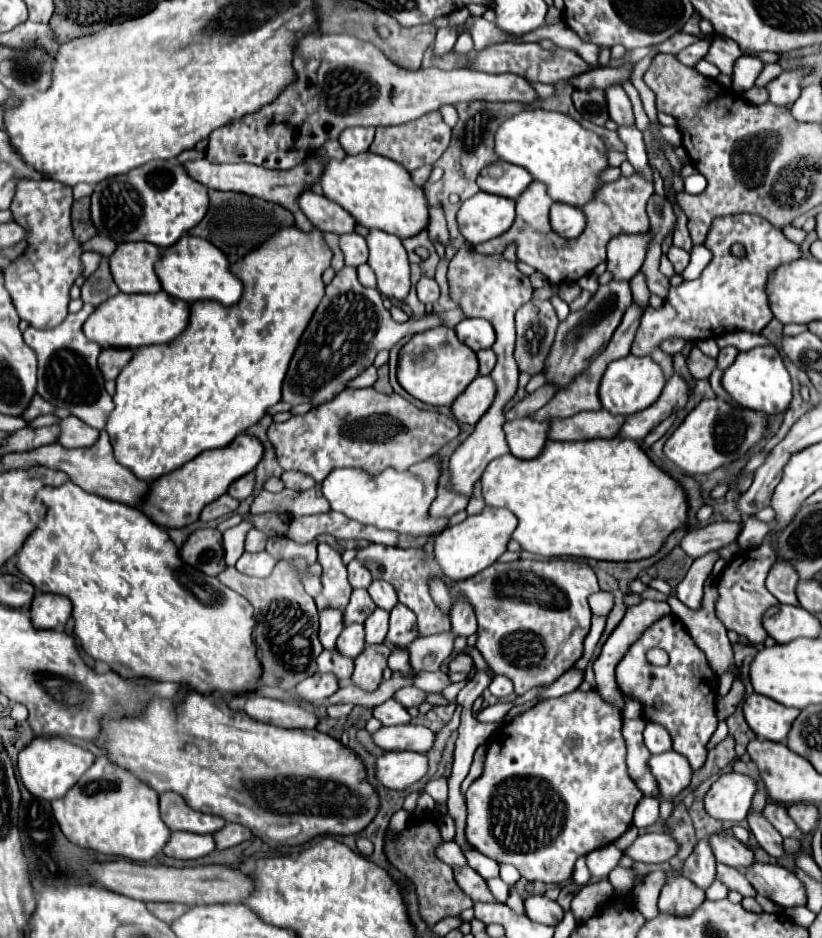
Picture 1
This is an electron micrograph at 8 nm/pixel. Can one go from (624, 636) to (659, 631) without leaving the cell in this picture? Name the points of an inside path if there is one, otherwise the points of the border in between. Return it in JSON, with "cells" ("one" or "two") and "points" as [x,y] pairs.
{"cells":"two","points":[[623,695],[618,688],[615,677],[617,665],[628,651],[628,648],[634,642],[641,639],[643,633],[656,620],[673,613]]}

